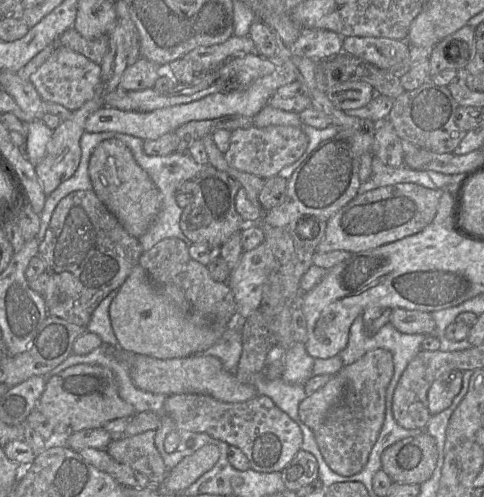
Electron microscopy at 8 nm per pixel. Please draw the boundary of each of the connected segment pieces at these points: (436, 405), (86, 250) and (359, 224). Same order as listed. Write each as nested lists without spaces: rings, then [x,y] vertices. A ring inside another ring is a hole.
[[[453,369],[443,373],[431,385],[428,391],[428,408],[430,415],[448,408],[460,392],[463,383],[463,371]]]
[[[94,190],[71,192],[57,204],[38,248],[38,255],[45,261],[46,271],[50,275],[49,287],[43,296],[47,315],[86,328],[100,302],[110,292],[118,290],[133,268],[139,264],[142,252],[142,246],[138,239],[125,230]]]
[[[398,183],[359,193],[327,219],[324,237],[317,245],[315,253],[326,253],[335,250],[357,253],[414,235],[432,222],[442,194],[442,189],[430,189],[415,183]]]

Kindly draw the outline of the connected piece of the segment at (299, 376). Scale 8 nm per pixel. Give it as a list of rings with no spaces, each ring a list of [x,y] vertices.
[[[294,341],[285,351],[281,378],[287,383],[303,385],[313,374],[314,360],[303,343]]]

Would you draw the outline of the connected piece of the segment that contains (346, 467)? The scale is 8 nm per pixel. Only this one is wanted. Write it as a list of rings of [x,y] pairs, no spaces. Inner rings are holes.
[[[383,348],[372,349],[356,362],[345,365],[338,373],[339,377],[342,377],[343,395],[329,411],[320,427],[313,432],[321,454],[329,467],[338,474],[351,476],[359,473],[366,465],[383,427],[386,412],[386,391],[394,375],[392,353]]]

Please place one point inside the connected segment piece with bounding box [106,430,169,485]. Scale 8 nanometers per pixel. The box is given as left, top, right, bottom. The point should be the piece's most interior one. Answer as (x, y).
(139, 452)

